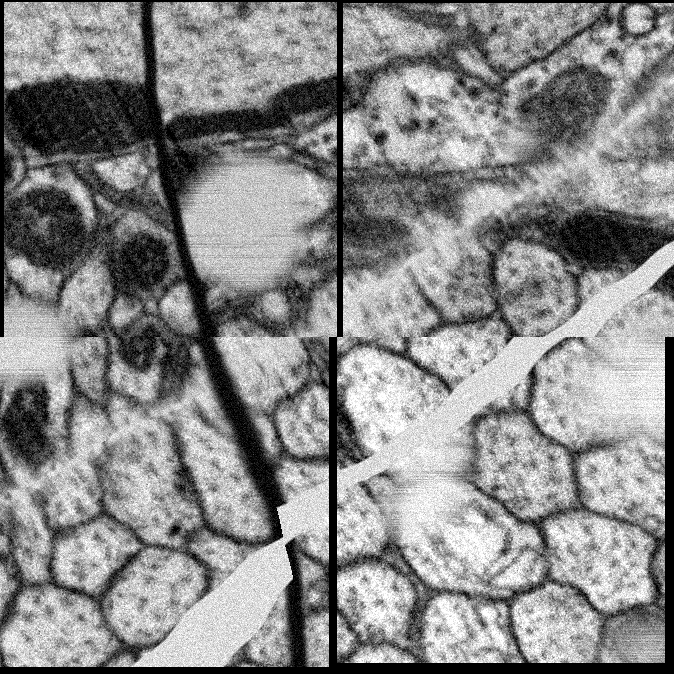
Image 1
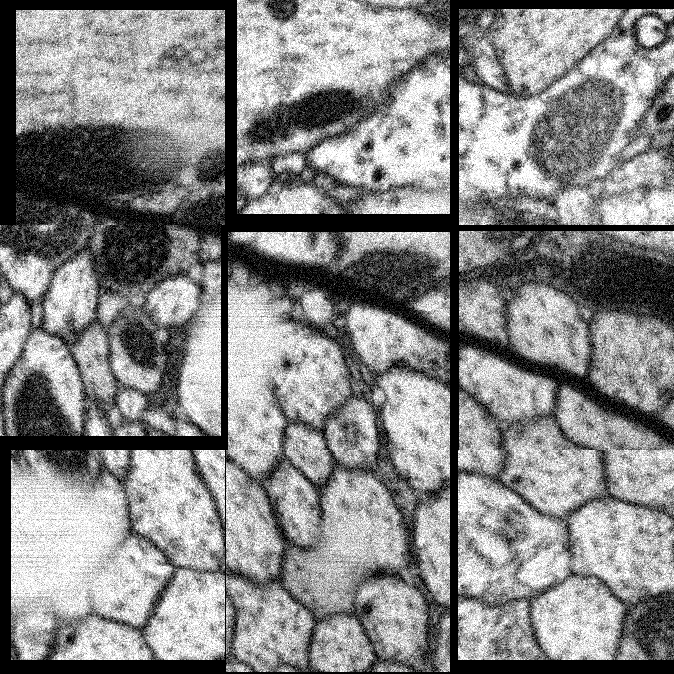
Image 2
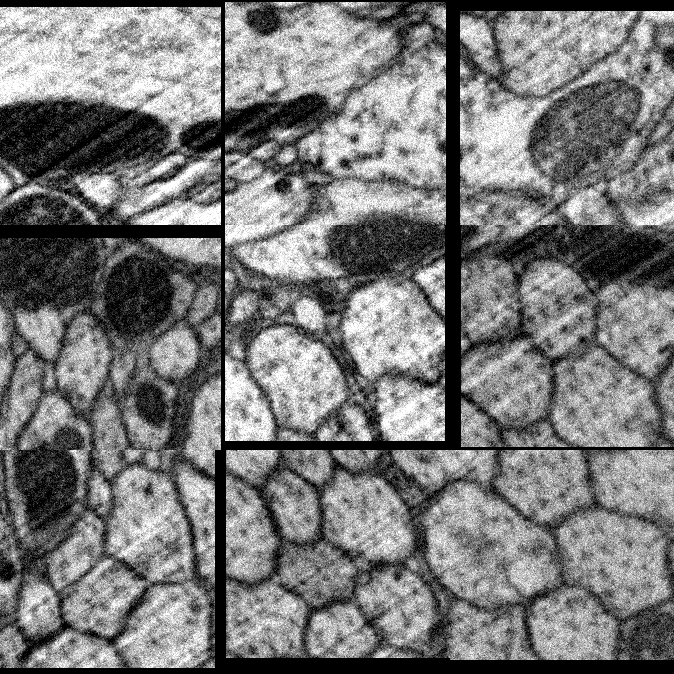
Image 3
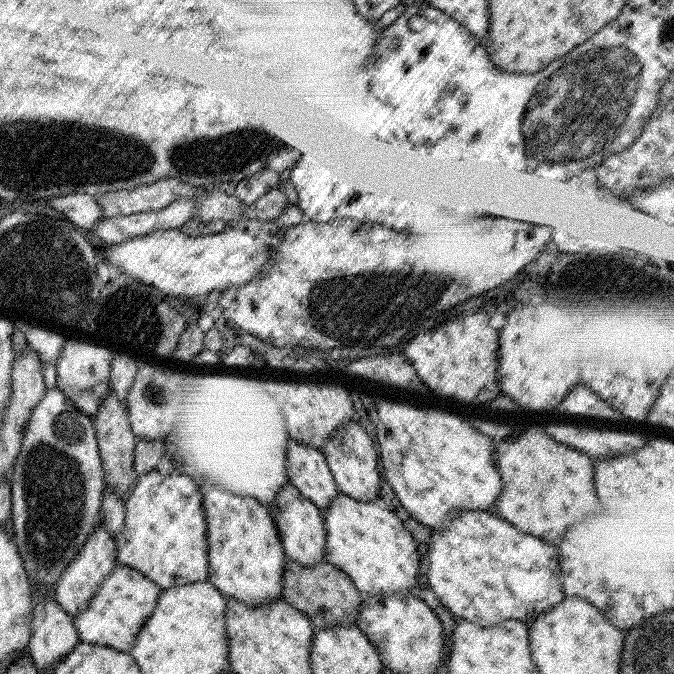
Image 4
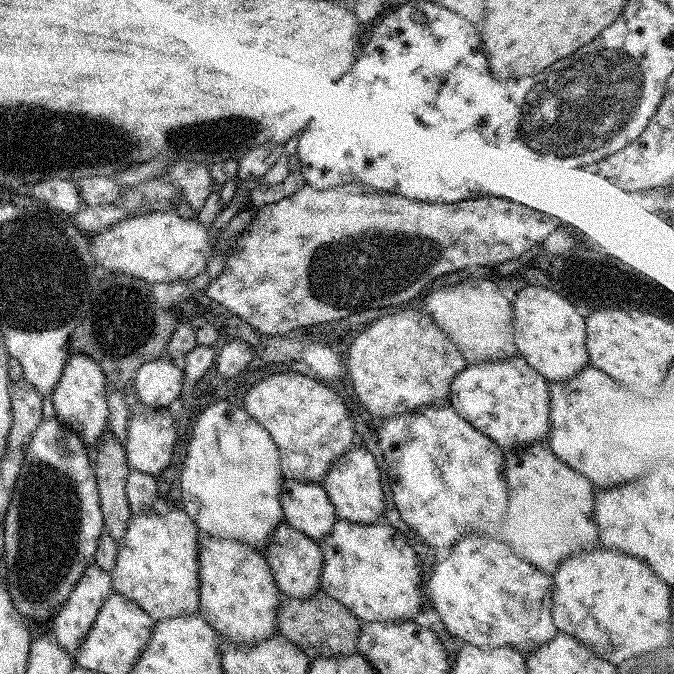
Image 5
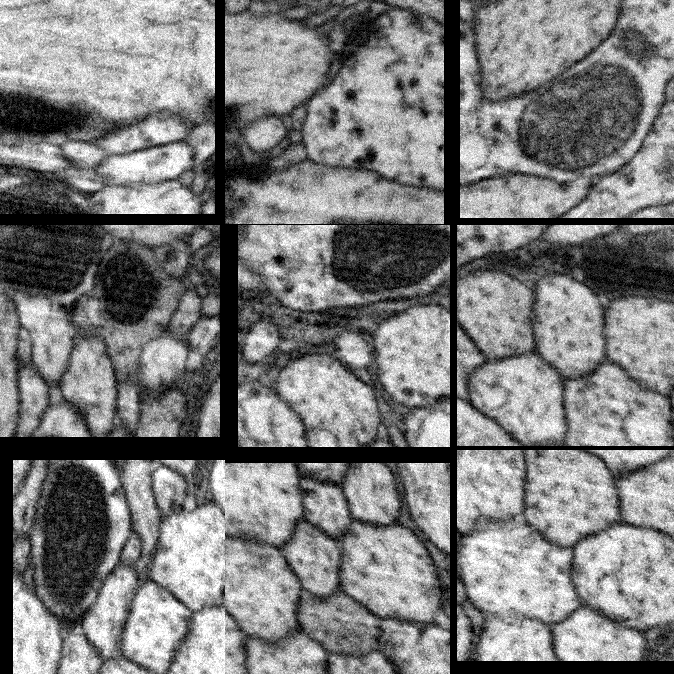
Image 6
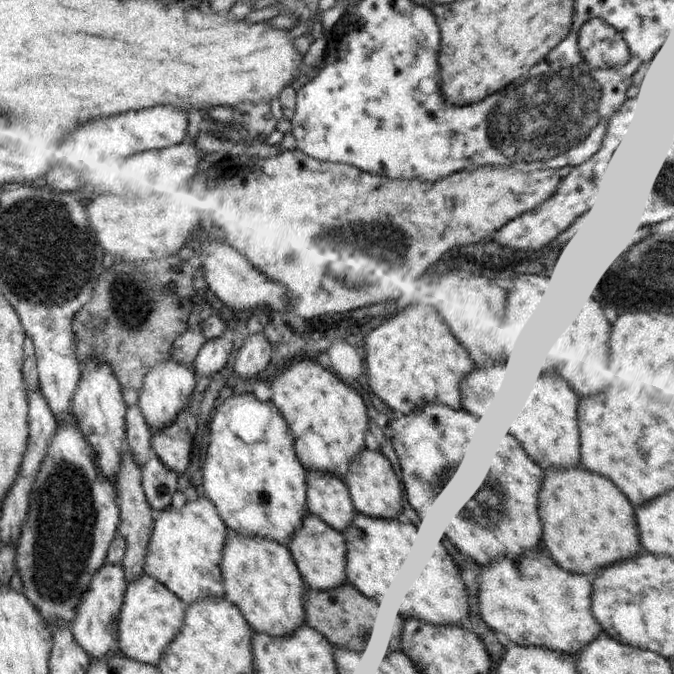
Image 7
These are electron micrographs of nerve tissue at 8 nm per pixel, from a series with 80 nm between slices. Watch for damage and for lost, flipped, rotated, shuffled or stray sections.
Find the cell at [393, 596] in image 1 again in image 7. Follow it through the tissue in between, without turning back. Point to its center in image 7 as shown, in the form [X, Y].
[454, 666]

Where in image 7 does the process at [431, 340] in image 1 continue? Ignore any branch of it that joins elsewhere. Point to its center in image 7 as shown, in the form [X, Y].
[542, 413]

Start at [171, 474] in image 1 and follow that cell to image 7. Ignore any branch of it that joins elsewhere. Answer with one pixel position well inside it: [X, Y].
[186, 547]

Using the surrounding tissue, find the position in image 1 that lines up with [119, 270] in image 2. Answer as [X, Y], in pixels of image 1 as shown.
[131, 287]

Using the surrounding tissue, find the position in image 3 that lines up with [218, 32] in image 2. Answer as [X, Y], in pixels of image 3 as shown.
[201, 28]

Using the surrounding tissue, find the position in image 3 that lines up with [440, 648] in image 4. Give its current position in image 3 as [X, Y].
[444, 628]

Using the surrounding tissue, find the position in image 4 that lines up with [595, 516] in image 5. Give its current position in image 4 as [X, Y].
[602, 492]

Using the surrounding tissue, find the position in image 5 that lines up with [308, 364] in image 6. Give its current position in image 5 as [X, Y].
[284, 388]

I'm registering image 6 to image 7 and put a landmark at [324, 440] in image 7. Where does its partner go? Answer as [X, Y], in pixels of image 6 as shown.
[338, 440]

